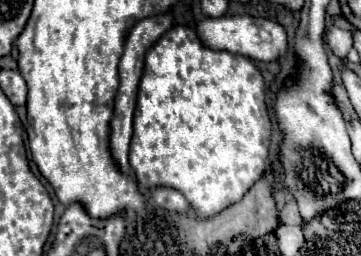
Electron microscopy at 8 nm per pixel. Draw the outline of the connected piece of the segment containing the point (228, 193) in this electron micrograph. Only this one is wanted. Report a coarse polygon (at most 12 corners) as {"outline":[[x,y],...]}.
{"outline":[[174,26],[148,52],[130,166],[200,218],[268,164],[264,78]]}

